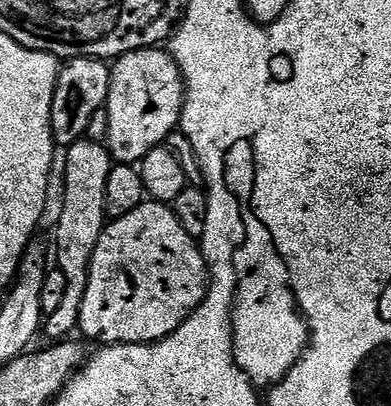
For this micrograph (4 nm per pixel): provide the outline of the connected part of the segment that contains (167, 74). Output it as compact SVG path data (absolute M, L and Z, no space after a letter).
M163 47L138 49L111 65L111 86L105 106L105 144L119 163L138 163L149 151L160 148L177 129L183 115L185 82L177 63Z

